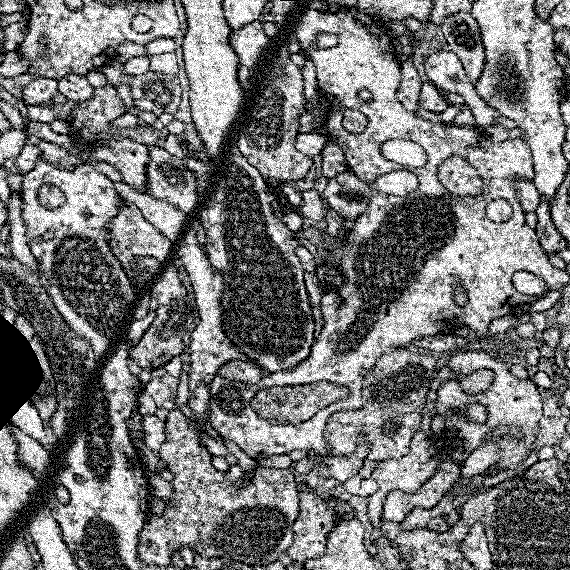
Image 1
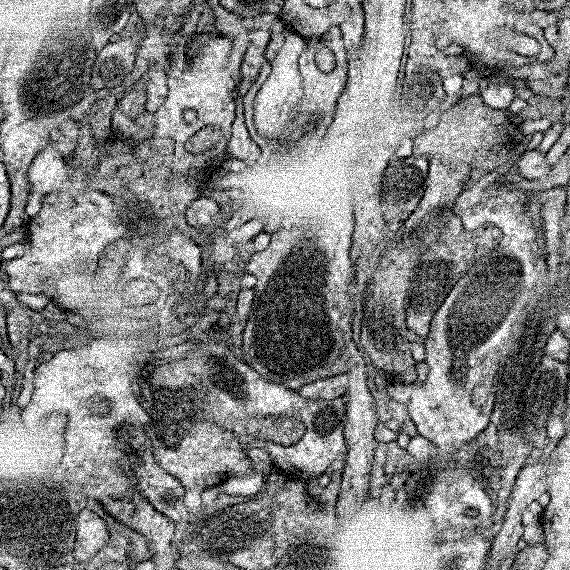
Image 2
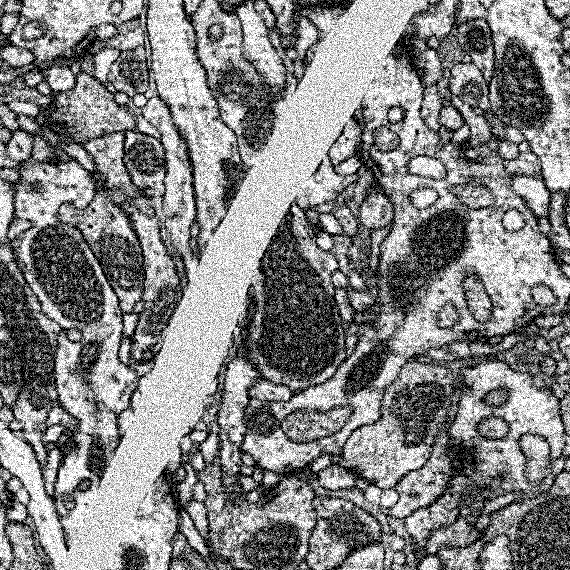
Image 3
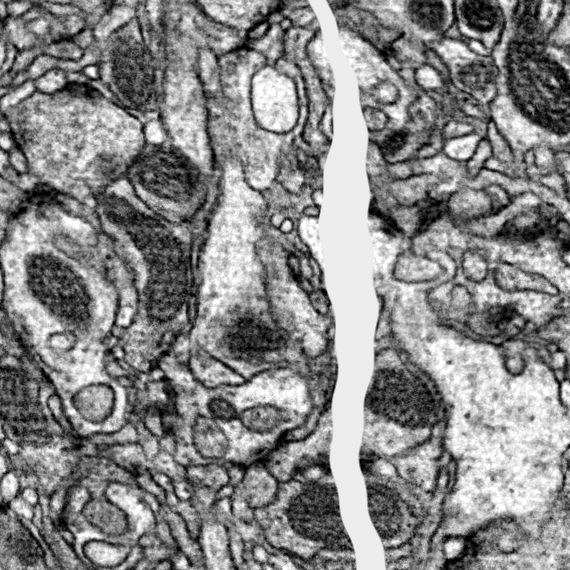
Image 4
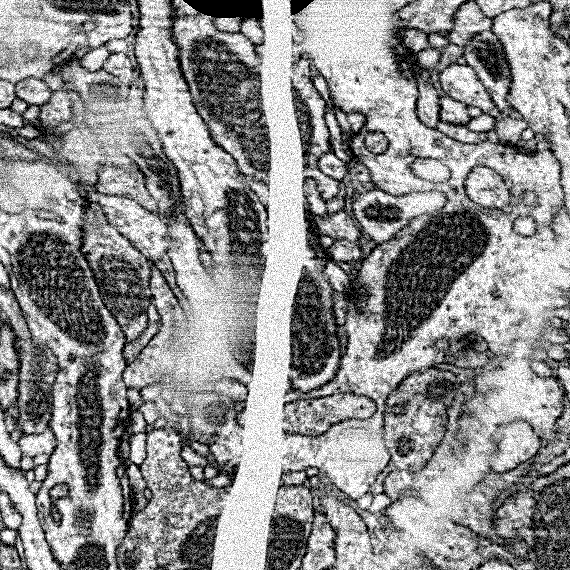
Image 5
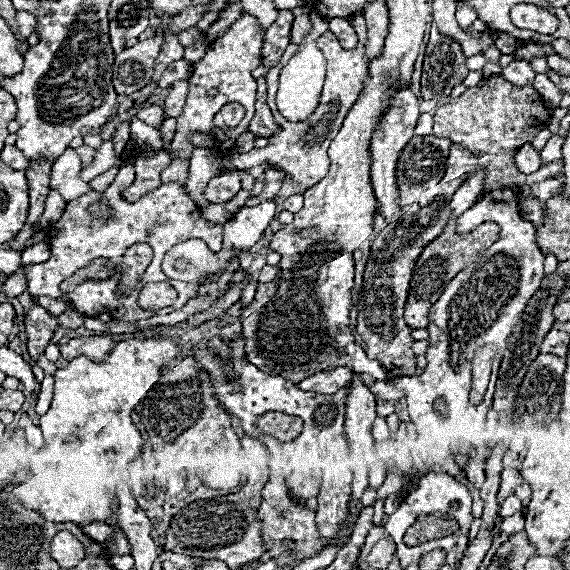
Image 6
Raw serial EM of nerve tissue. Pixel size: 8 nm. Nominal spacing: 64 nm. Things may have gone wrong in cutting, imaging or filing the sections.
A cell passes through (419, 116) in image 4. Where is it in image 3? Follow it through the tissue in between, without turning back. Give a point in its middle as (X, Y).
(432, 107)

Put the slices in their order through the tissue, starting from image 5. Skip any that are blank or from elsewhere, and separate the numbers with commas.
5, 1, 3, 2, 6, 4

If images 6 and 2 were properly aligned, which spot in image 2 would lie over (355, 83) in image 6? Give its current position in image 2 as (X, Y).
(333, 104)

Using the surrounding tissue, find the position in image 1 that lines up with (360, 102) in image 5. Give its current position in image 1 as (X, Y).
(343, 83)

